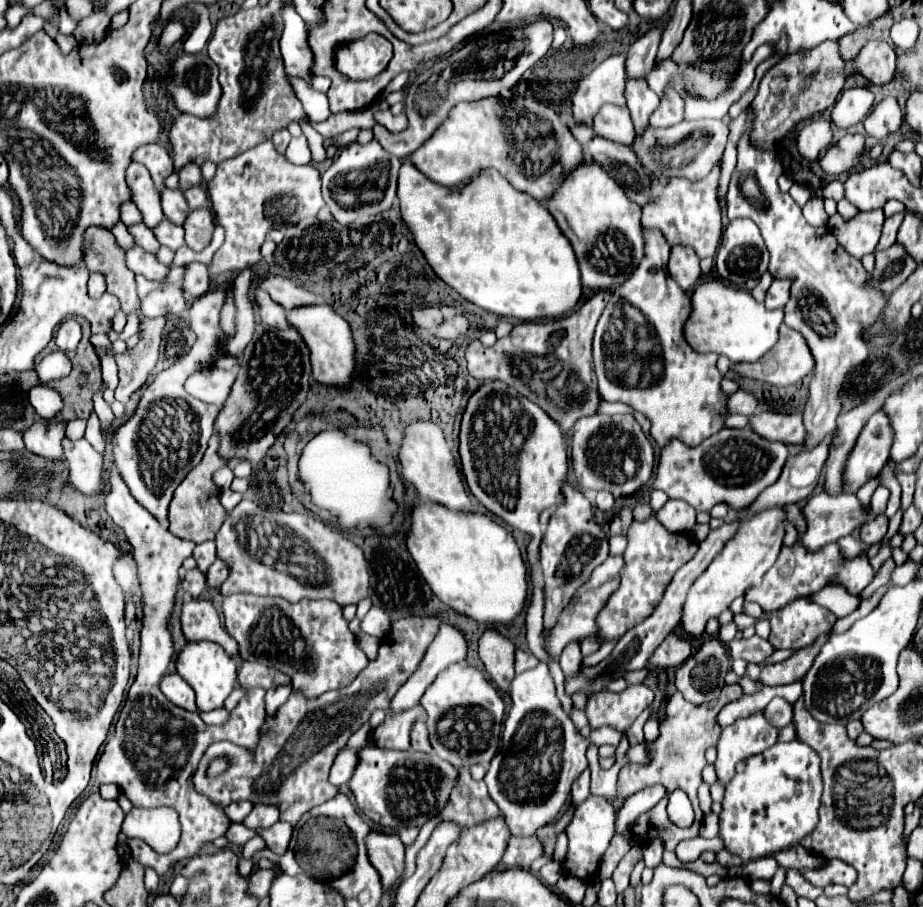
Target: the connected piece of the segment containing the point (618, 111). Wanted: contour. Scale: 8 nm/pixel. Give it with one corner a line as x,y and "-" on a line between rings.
603,105
601,111
593,117
593,129
597,135
629,145
633,141
635,127
629,117
627,107
619,105

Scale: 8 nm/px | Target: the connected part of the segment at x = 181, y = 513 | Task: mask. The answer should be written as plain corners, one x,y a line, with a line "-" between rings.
215,431
211,435
211,441
209,441
209,447
205,451
205,457
207,455
213,455
213,459
205,459
187,473
187,477
181,481
181,485
175,489
175,495
173,495
173,501
169,505
169,531
181,539
187,539
187,541
193,541
193,543
203,543
203,541
209,541
209,539
215,539
221,523
227,519
227,511
223,509
223,505
219,503
219,495
221,495
221,489
215,485
213,481
213,473
217,469
223,469
229,465
229,461
225,461
225,457
219,455
219,431

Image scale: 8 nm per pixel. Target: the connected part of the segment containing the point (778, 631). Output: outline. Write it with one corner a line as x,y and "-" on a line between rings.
811,597
793,599
793,603
787,603
781,611
769,613
769,641
775,649
797,651
813,643
817,635
825,635
835,621
837,617
829,609
813,603

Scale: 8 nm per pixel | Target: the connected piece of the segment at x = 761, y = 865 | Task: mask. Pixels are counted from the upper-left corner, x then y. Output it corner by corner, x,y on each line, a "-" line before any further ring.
765,857
765,859
753,861
747,867
743,867
743,875
747,879
771,879
775,875
777,867
779,867
779,863
775,859

